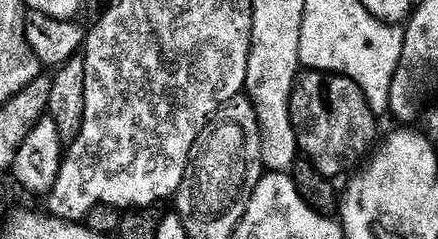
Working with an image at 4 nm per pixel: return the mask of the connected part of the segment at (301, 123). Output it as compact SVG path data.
M315 69L301 72L290 100L290 118L297 136L298 151L313 163L325 179L335 180L343 168L343 157L351 158L355 152L365 152L370 148L377 136L378 119L360 87L342 75L334 79L339 101L327 118L325 80L324 73Z

